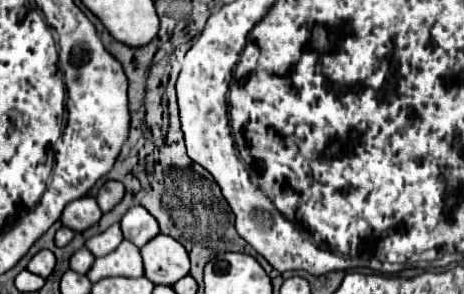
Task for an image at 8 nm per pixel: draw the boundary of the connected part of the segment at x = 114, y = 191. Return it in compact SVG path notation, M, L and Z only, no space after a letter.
M107 181L99 189L99 193L97 193L95 199L97 199L97 205L101 207L101 211L107 213L107 211L111 211L121 201L123 193L125 193L125 189L123 189L123 185L119 181Z

